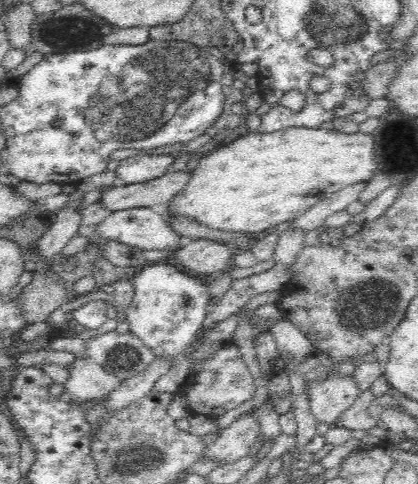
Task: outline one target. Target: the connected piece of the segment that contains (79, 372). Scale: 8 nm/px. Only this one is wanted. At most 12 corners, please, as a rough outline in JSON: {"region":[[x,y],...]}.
{"region":[[89,357],[74,360],[64,393],[108,396],[124,381]]}

